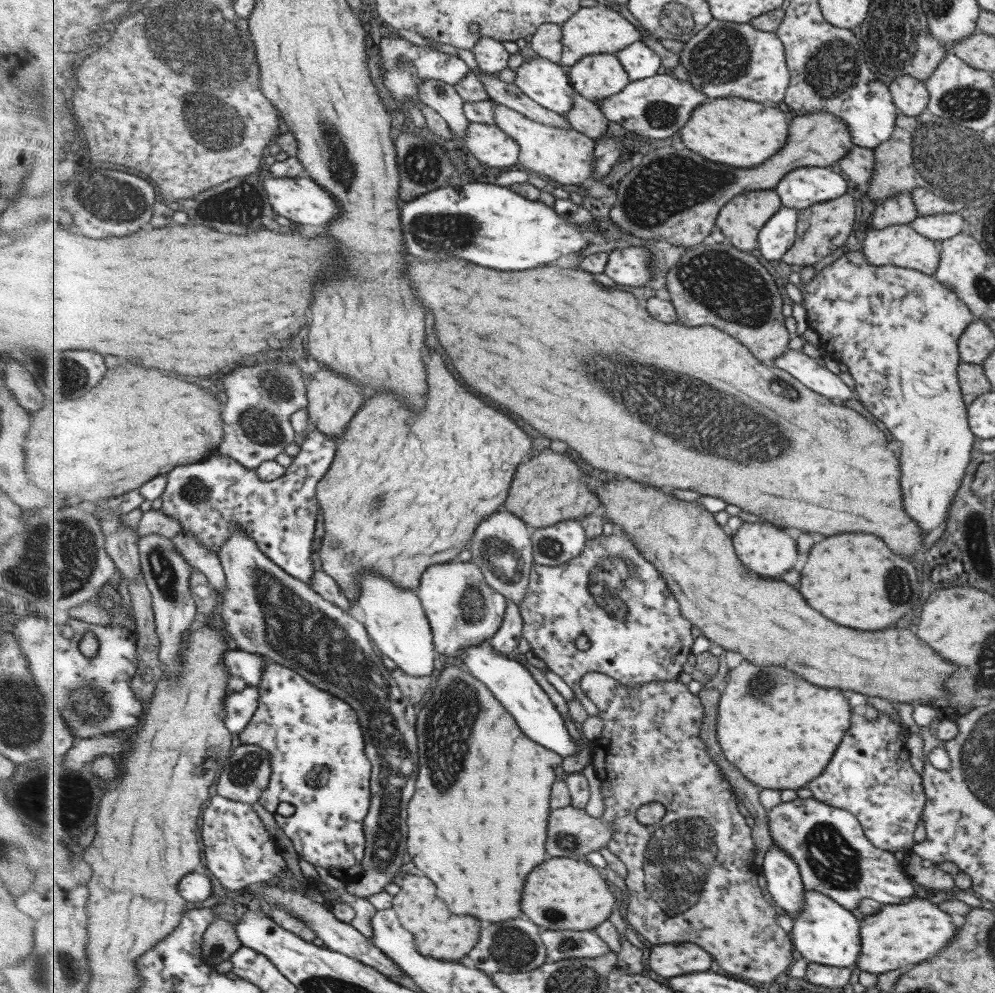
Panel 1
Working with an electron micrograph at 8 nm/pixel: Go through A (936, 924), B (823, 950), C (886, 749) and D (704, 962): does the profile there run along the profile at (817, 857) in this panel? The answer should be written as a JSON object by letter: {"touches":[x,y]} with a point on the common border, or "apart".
{"A":{"touches":[898,903]},"B":{"touches":[828,896]},"C":{"touches":[857,820]},"D":"apart"}

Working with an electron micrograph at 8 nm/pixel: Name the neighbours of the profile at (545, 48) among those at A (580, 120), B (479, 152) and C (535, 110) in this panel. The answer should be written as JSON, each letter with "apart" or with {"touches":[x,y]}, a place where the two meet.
{"A":"apart","B":"apart","C":"apart"}

